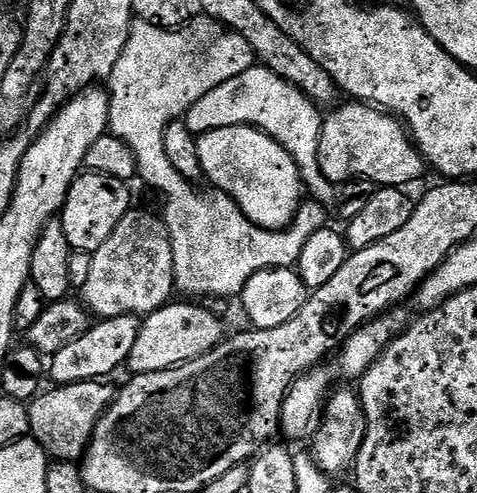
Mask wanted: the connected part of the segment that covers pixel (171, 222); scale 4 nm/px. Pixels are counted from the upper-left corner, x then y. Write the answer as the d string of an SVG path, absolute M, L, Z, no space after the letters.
M207 17L193 18L190 25L183 28L184 39L172 39L173 32L166 27L150 25L139 21L133 22L128 33L126 49L122 49L122 57L118 57L118 65L110 73L106 81L108 100L110 101L110 117L108 131L114 137L126 141L136 158L136 173L139 182L144 182L152 191L160 194L164 202L162 218L170 233L170 245L174 253L175 290L184 297L200 297L196 295L236 295L244 290L246 281L259 271L269 271L275 267L295 268L302 257L302 249L314 233L318 233L329 222L324 212L325 204L320 201L301 202L298 213L292 218L289 227L280 231L262 229L254 225L238 209L236 202L221 191L207 189L199 191L193 180L182 177L174 165L170 165L170 157L166 157L166 145L162 145L162 137L166 125L183 120L184 114L191 109L210 89L222 85L222 81L230 81L230 77L238 77L238 73L246 73L246 69L257 66L258 60L254 49L250 49L250 41L237 31L230 31L223 23Z

